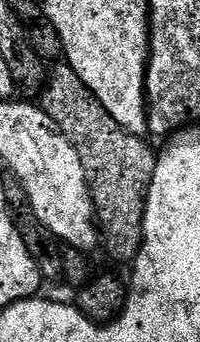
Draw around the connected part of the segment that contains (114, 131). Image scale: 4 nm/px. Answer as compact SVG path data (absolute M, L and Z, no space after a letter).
M55 64L50 67L45 78L45 89L42 91L43 102L41 108L55 123L59 133L64 134L73 144L73 148L81 156L81 164L87 173L87 185L91 188L91 199L95 205L95 218L97 229L101 235L102 245L107 245L107 254L115 262L134 263L135 257L139 254L139 244L143 241L143 217L145 216L145 204L147 193L153 180L155 171L156 151L150 150L143 143L144 139L137 134L130 134L89 92L87 85L73 72L73 68L66 64Z

